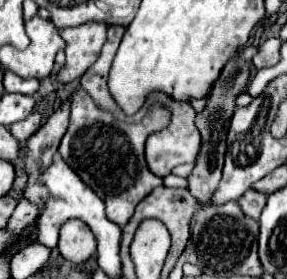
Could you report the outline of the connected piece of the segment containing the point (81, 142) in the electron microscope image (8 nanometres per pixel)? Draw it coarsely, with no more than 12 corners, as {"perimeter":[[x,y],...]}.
{"perimeter":[[73,92],[59,154],[121,228],[163,184],[145,138],[169,124],[153,104],[117,122]]}

